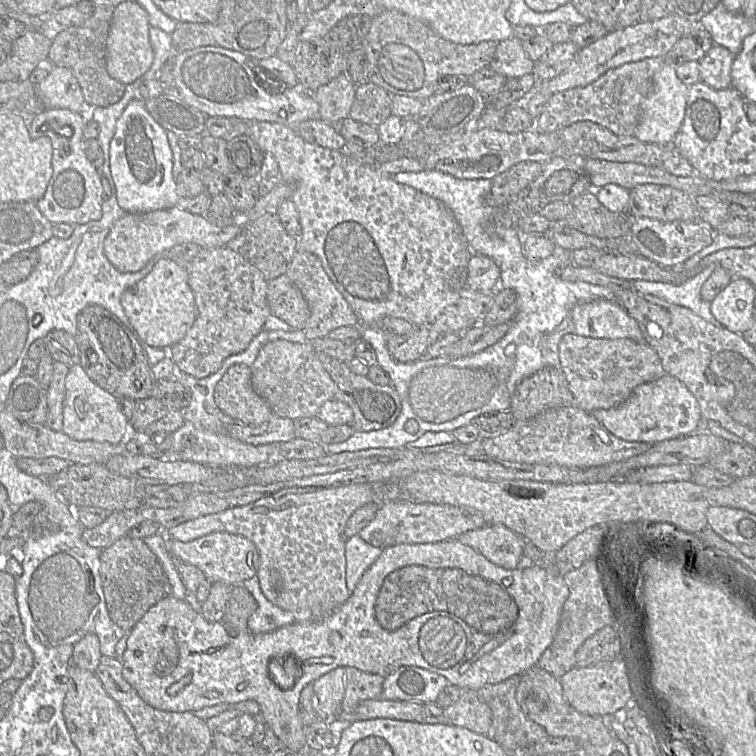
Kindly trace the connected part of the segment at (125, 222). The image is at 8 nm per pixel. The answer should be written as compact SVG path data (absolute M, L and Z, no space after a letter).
M172 207L147 213L126 213L112 226L104 241L104 253L120 272L137 272L150 260L157 259L173 246L194 243L202 248L223 247L232 240L242 226L217 227L203 215Z

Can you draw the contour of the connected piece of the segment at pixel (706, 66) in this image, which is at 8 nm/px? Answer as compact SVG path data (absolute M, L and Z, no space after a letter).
M714 44L699 60L700 81L713 89L726 89L731 86L731 67L735 55L726 47Z

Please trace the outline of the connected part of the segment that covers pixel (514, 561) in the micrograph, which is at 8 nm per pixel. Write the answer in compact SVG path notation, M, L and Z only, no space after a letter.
M485 524L457 537L493 564L515 569L523 554L523 539L502 524Z

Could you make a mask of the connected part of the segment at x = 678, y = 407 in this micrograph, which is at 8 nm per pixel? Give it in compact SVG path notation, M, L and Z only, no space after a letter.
M666 373L637 386L620 405L596 410L592 415L622 440L651 444L695 433L702 418L695 396L680 380Z

